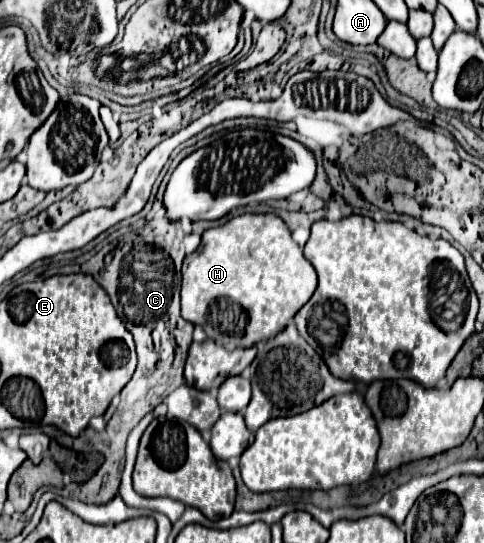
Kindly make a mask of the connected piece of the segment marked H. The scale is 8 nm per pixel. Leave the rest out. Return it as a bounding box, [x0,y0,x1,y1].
[182,213,316,349]

